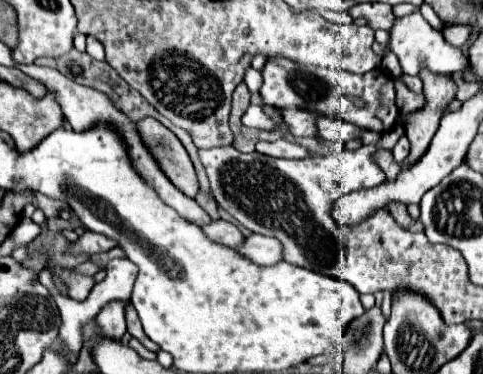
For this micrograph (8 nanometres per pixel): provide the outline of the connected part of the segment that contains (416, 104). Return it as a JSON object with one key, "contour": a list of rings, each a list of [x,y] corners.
{"contour":[[[395,78],[395,90],[397,90],[397,108],[401,110],[401,114],[417,112],[421,110],[421,106],[425,106],[423,94],[411,92],[399,78]]]}

